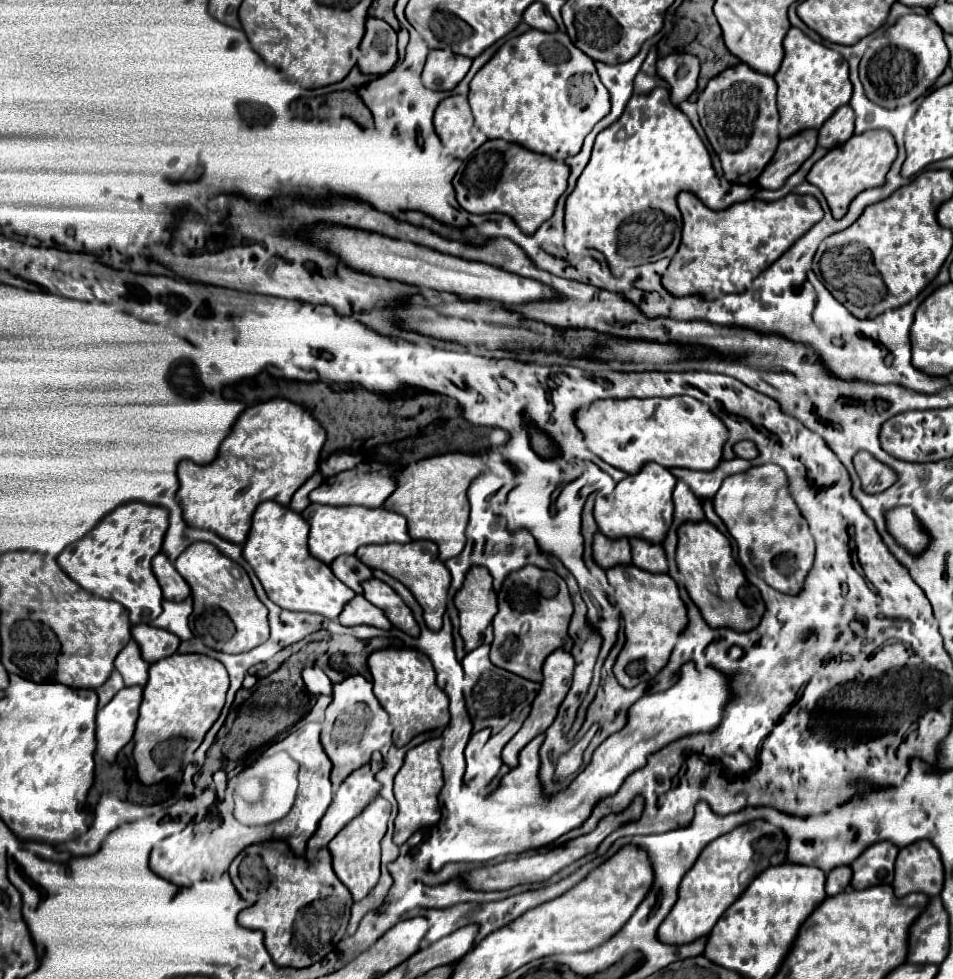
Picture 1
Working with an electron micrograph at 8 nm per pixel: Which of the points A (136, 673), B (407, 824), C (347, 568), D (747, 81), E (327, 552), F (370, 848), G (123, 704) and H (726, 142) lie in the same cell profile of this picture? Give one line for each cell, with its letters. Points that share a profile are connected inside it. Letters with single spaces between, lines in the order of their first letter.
A
B
C
D H
E
F
G

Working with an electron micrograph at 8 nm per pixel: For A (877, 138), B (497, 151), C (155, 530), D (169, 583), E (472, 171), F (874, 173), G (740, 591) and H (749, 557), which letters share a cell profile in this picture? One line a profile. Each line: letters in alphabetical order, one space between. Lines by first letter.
A F
B E
C
D
G
H

